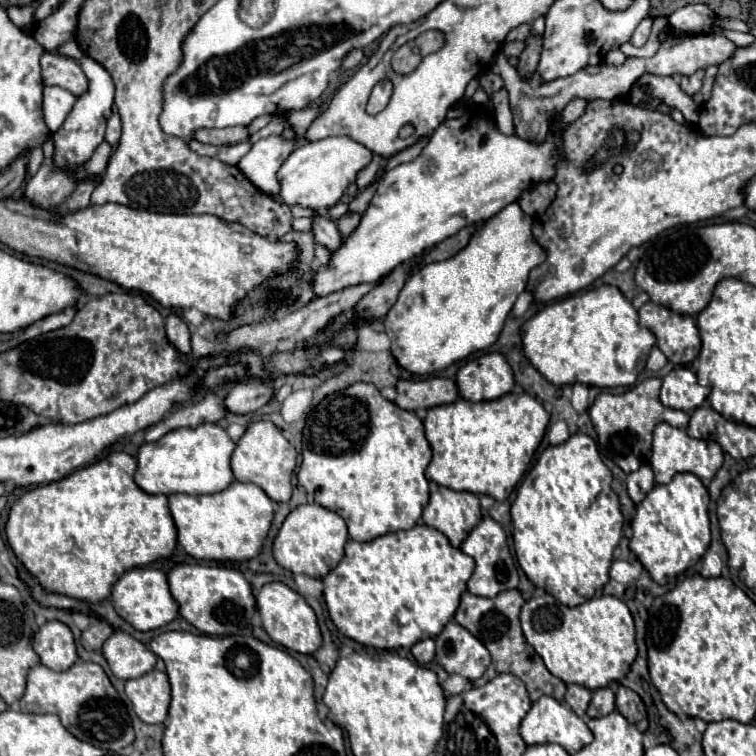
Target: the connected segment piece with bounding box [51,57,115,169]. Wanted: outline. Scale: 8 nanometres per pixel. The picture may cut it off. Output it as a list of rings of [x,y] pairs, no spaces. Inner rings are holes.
[[[81,57],[79,59],[79,65],[89,81],[89,87],[83,95],[77,97],[77,103],[73,107],[73,111],[69,113],[65,125],[53,133],[53,141],[55,141],[55,165],[57,167],[65,167],[65,169],[71,169],[75,165],[81,165],[85,163],[93,149],[103,141],[103,135],[105,135],[105,125],[107,125],[107,119],[111,117],[111,107],[113,107],[113,95],[115,95],[115,85],[113,85],[113,79],[109,77],[107,69],[93,61],[91,57]]]

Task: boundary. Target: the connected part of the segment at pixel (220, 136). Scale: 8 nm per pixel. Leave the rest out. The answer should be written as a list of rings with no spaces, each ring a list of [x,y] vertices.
[[[225,127],[225,129],[199,129],[195,133],[197,141],[209,145],[233,145],[249,139],[247,127]]]

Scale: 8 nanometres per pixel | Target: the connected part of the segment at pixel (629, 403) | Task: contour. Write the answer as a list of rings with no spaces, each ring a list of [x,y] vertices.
[[[645,379],[631,387],[629,391],[615,395],[615,393],[599,393],[589,407],[591,421],[597,431],[597,441],[599,441],[599,451],[607,459],[615,461],[625,473],[631,473],[639,465],[649,463],[649,453],[651,453],[651,433],[657,423],[665,421],[673,427],[687,427],[689,417],[685,411],[669,409],[663,407],[659,401],[659,389],[661,389],[661,379]]]

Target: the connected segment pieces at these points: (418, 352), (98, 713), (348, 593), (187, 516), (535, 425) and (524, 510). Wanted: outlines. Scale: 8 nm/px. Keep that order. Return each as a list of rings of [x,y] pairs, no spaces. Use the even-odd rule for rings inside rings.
[[[509,203],[497,215],[477,227],[467,247],[463,247],[457,255],[425,265],[405,281],[395,305],[383,321],[385,333],[391,339],[391,353],[397,357],[401,367],[419,375],[439,371],[455,361],[465,359],[471,353],[491,347],[497,341],[517,295],[527,287],[529,271],[547,257],[545,249],[535,241],[531,229],[531,215],[523,213],[519,203]]]
[[[77,661],[67,671],[53,671],[45,665],[35,665],[27,675],[27,689],[19,699],[19,709],[23,713],[55,713],[69,733],[101,749],[121,751],[135,739],[123,701],[105,671],[91,661]]]
[[[419,521],[407,531],[387,533],[369,543],[349,539],[339,565],[323,577],[323,597],[331,621],[343,635],[377,649],[409,649],[417,641],[441,633],[441,629],[453,619],[459,597],[467,589],[471,575],[473,559],[461,553],[461,549],[455,549],[441,531]]]
[[[233,481],[219,493],[171,493],[167,499],[177,527],[177,541],[199,561],[247,561],[257,557],[273,521],[271,499],[253,483]]]
[[[523,391],[479,403],[459,397],[449,405],[431,407],[423,423],[433,447],[433,459],[425,471],[429,481],[455,491],[471,491],[505,501],[527,471],[545,435],[549,413],[535,397]]]
[[[575,433],[561,445],[549,445],[533,469],[523,477],[517,497],[511,505],[513,519],[513,541],[515,555],[535,587],[545,589],[549,595],[557,597],[567,607],[575,607],[591,599],[607,581],[609,567],[613,561],[613,551],[621,539],[623,515],[619,509],[619,497],[611,489],[613,475],[603,465],[597,445],[589,435]]]

